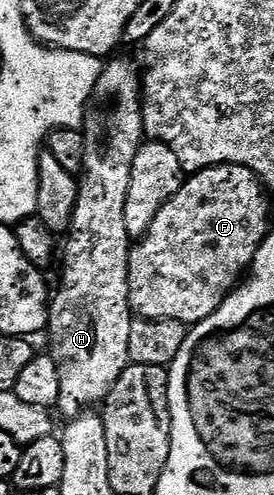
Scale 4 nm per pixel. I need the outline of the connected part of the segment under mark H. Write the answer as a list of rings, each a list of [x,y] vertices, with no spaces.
[[[114,57],[114,62],[106,61],[104,63],[99,80],[95,84],[95,88],[89,97],[89,105],[85,108],[85,121],[83,123],[83,133],[85,136],[85,169],[79,175],[79,185],[77,187],[77,204],[73,209],[73,220],[69,224],[67,237],[69,239],[63,242],[63,258],[65,254],[65,267],[61,270],[61,287],[56,287],[55,293],[52,295],[49,303],[49,325],[47,327],[47,335],[49,334],[49,342],[51,353],[55,364],[59,368],[59,400],[56,404],[56,409],[61,410],[62,419],[68,420],[76,418],[79,414],[84,414],[96,404],[104,403],[105,397],[111,392],[111,388],[119,380],[121,373],[125,371],[125,367],[130,365],[129,353],[127,352],[127,344],[131,341],[131,324],[135,321],[133,306],[129,302],[129,252],[131,249],[131,239],[127,232],[127,188],[131,188],[131,168],[135,156],[139,156],[139,148],[146,141],[147,135],[145,125],[143,124],[143,116],[141,115],[141,107],[143,105],[143,74],[137,66],[129,58]]]

